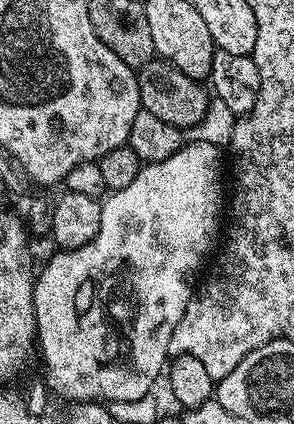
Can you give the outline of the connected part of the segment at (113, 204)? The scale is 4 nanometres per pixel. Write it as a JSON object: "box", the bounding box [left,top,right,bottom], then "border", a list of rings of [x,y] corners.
{"box":[33,140,223,402],"border":[[[189,140],[182,143],[171,158],[163,158],[163,162],[146,164],[135,174],[135,182],[131,186],[123,186],[118,192],[110,191],[104,197],[99,218],[99,234],[78,248],[54,251],[54,256],[45,264],[45,269],[38,271],[33,286],[33,301],[37,311],[37,344],[39,356],[45,363],[45,380],[49,388],[57,396],[66,396],[72,402],[112,402],[119,400],[135,400],[148,397],[153,391],[153,383],[157,375],[162,375],[167,361],[170,359],[169,343],[171,334],[175,334],[175,326],[179,326],[179,318],[183,318],[183,310],[187,310],[187,302],[194,294],[195,288],[189,280],[196,281],[203,265],[205,255],[212,253],[213,239],[218,239],[219,229],[223,224],[223,200],[221,204],[221,155],[222,149],[216,148],[211,142]]]}

